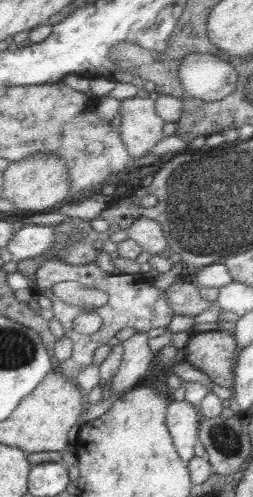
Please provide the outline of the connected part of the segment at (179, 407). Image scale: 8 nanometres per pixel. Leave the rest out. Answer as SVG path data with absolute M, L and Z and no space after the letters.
M170 398L166 409L165 425L172 444L185 465L194 456L193 445L197 441L200 420L201 415L196 405L184 399L176 401Z

